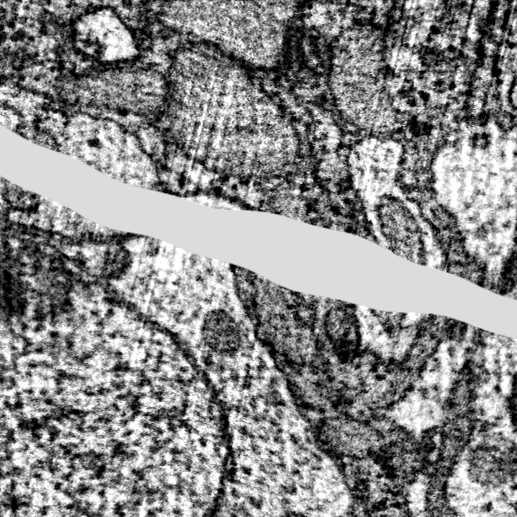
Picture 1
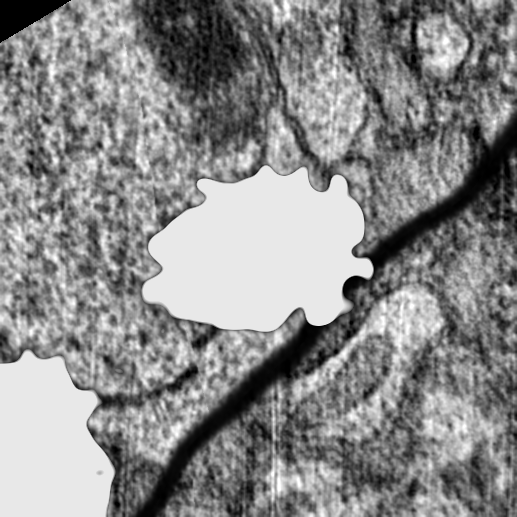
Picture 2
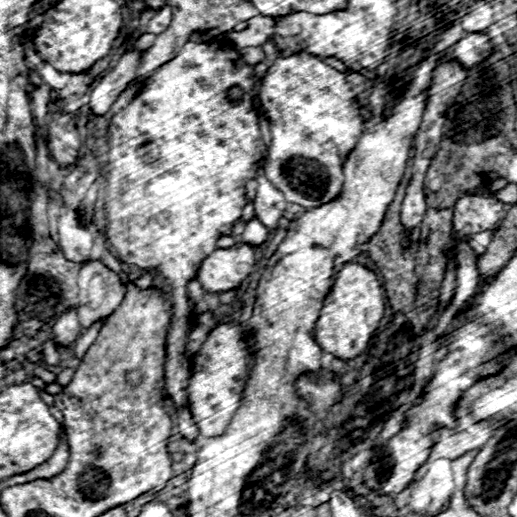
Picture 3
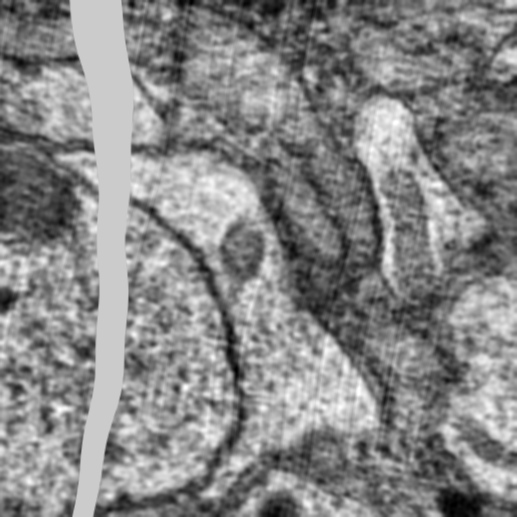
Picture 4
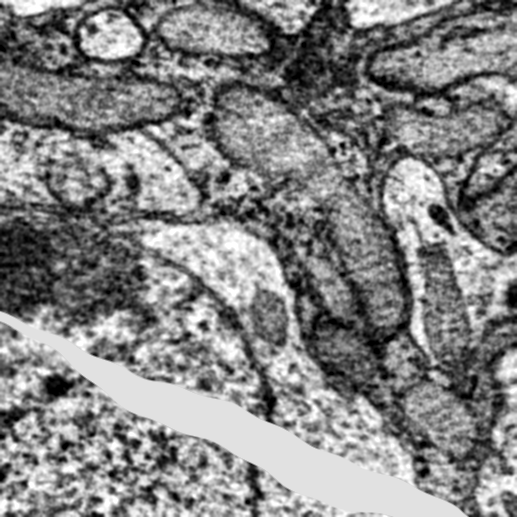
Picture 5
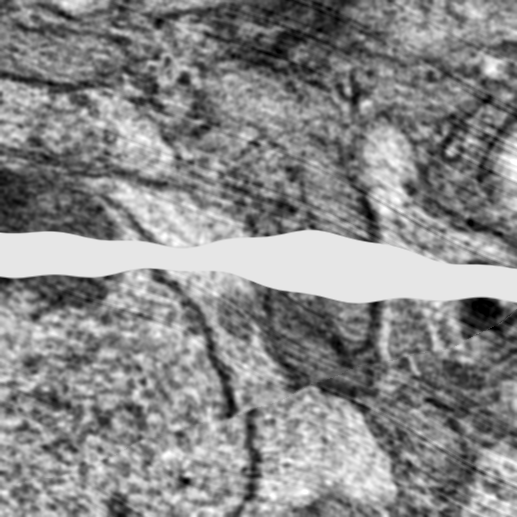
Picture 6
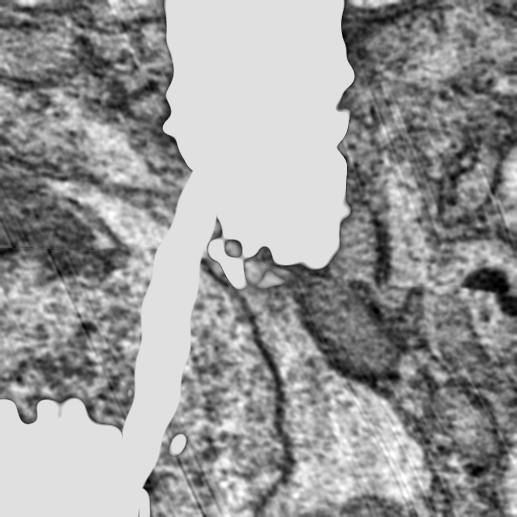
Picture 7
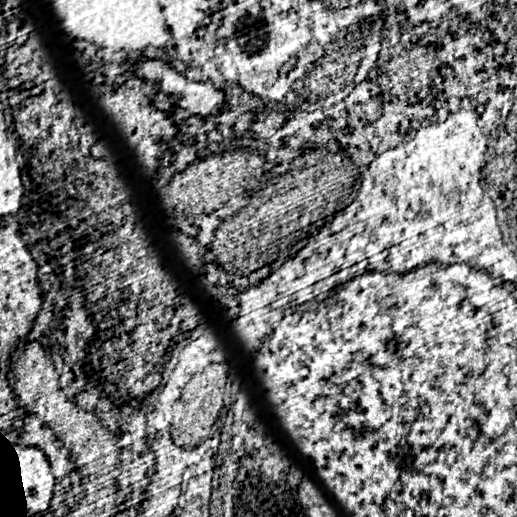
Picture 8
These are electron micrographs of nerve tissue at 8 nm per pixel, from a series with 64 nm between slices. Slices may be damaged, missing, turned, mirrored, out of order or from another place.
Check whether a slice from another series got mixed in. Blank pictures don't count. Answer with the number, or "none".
3

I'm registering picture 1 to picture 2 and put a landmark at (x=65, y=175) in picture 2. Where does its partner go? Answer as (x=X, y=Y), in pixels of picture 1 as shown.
(x=10, y=450)

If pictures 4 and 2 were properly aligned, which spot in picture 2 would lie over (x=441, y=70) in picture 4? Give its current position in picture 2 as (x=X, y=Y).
(x=492, y=348)

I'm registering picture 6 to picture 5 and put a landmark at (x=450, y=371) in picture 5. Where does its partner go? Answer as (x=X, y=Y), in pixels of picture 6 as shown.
(x=433, y=383)

